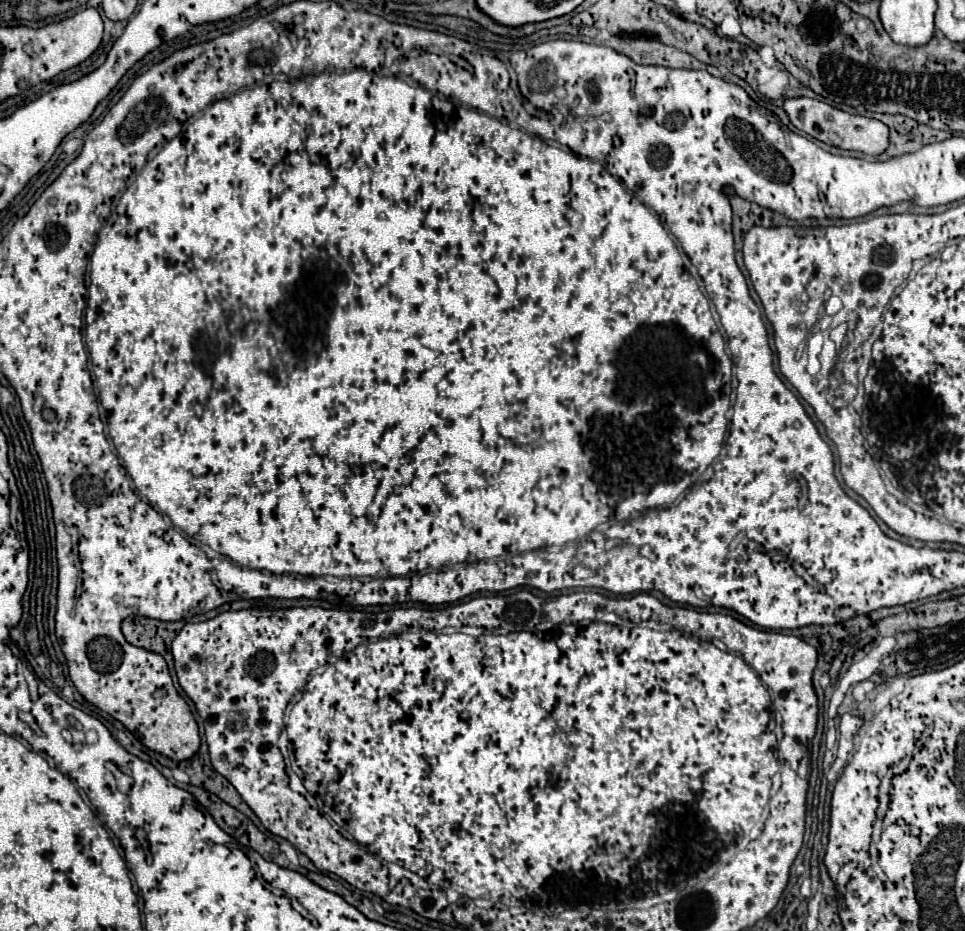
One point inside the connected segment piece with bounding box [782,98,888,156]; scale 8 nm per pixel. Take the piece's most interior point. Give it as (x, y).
(817, 119)

